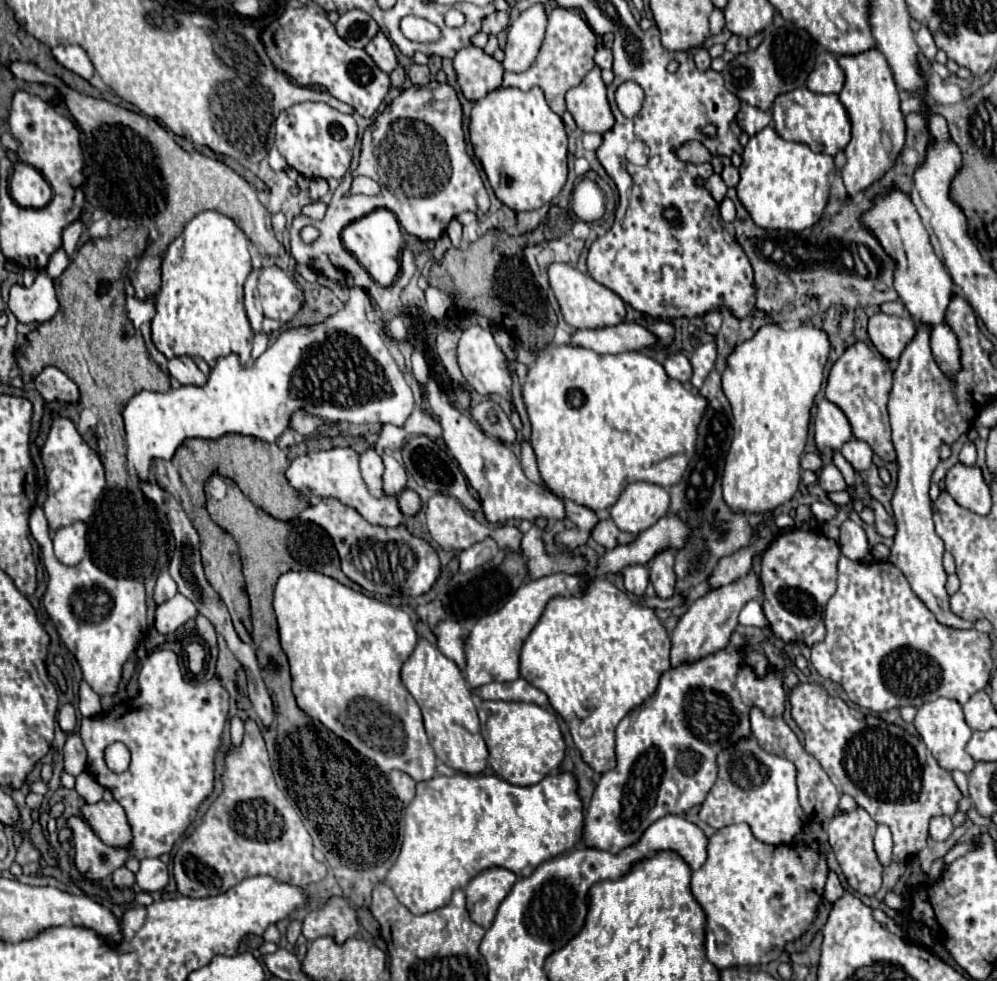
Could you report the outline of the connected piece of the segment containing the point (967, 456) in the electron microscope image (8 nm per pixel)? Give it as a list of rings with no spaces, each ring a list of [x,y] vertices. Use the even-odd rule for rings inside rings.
[[[970,440],[964,444],[964,448],[960,450],[960,462],[962,464],[968,464],[968,466],[975,465],[977,461],[977,451],[975,444],[972,444]]]

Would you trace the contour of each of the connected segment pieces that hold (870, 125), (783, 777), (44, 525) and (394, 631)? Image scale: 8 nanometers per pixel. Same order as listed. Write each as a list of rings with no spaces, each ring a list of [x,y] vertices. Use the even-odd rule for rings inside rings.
[[[878,48],[856,56],[838,56],[838,64],[846,74],[844,88],[838,96],[846,106],[852,122],[852,140],[844,150],[846,166],[842,168],[840,176],[846,188],[846,196],[852,198],[878,182],[894,166],[906,142],[906,124],[900,110],[900,96],[894,74]]]
[[[754,738],[738,742],[738,746],[718,754],[718,780],[700,806],[700,820],[712,828],[730,824],[750,824],[754,836],[766,844],[786,844],[798,834],[806,822],[806,814],[798,804],[796,794],[796,768],[786,758],[766,754]]]
[[[34,508],[29,518],[30,535],[34,536],[44,552],[44,566],[48,572],[48,588],[44,594],[44,608],[54,622],[62,642],[66,648],[74,654],[82,668],[84,680],[92,687],[96,694],[112,696],[118,692],[118,686],[122,682],[122,668],[124,662],[130,660],[136,654],[138,642],[142,634],[146,632],[146,592],[144,584],[132,578],[114,578],[100,568],[92,564],[90,558],[84,558],[76,566],[64,566],[52,552],[52,540],[50,540],[49,526],[42,508]]]
[[[312,570],[286,572],[280,576],[274,588],[274,612],[282,650],[290,662],[292,692],[298,708],[310,718],[320,720],[362,756],[374,760],[382,772],[402,770],[416,782],[430,780],[436,772],[436,756],[424,732],[420,708],[404,684],[400,684],[400,660],[404,662],[418,642],[410,616],[400,608],[354,592],[334,578]]]

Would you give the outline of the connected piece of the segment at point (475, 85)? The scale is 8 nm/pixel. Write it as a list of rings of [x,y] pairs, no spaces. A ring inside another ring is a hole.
[[[462,48],[454,58],[454,70],[462,94],[476,102],[488,92],[502,86],[504,68],[492,56],[486,56],[480,48]]]

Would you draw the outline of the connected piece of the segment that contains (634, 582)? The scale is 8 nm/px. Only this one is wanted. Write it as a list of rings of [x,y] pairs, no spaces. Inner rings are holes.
[[[634,564],[634,566],[626,566],[622,574],[624,574],[626,590],[642,596],[644,590],[646,590],[646,584],[648,584],[648,570],[640,564]]]

